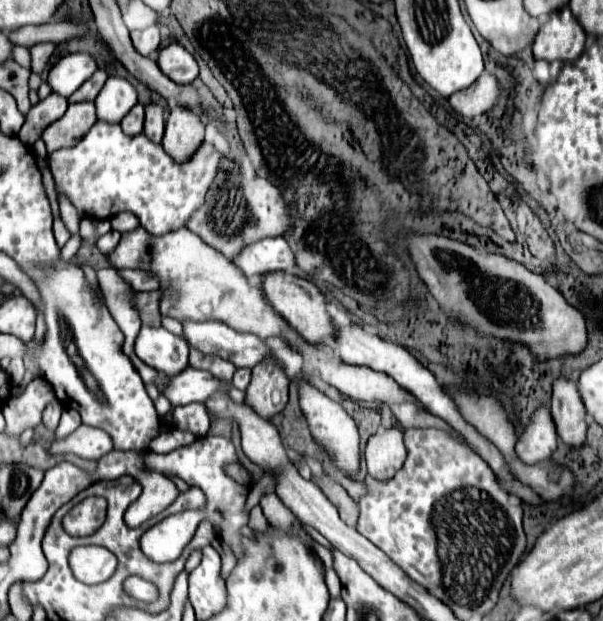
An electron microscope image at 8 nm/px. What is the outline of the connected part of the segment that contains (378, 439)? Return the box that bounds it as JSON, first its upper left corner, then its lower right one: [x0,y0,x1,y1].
[365,428,407,480]

